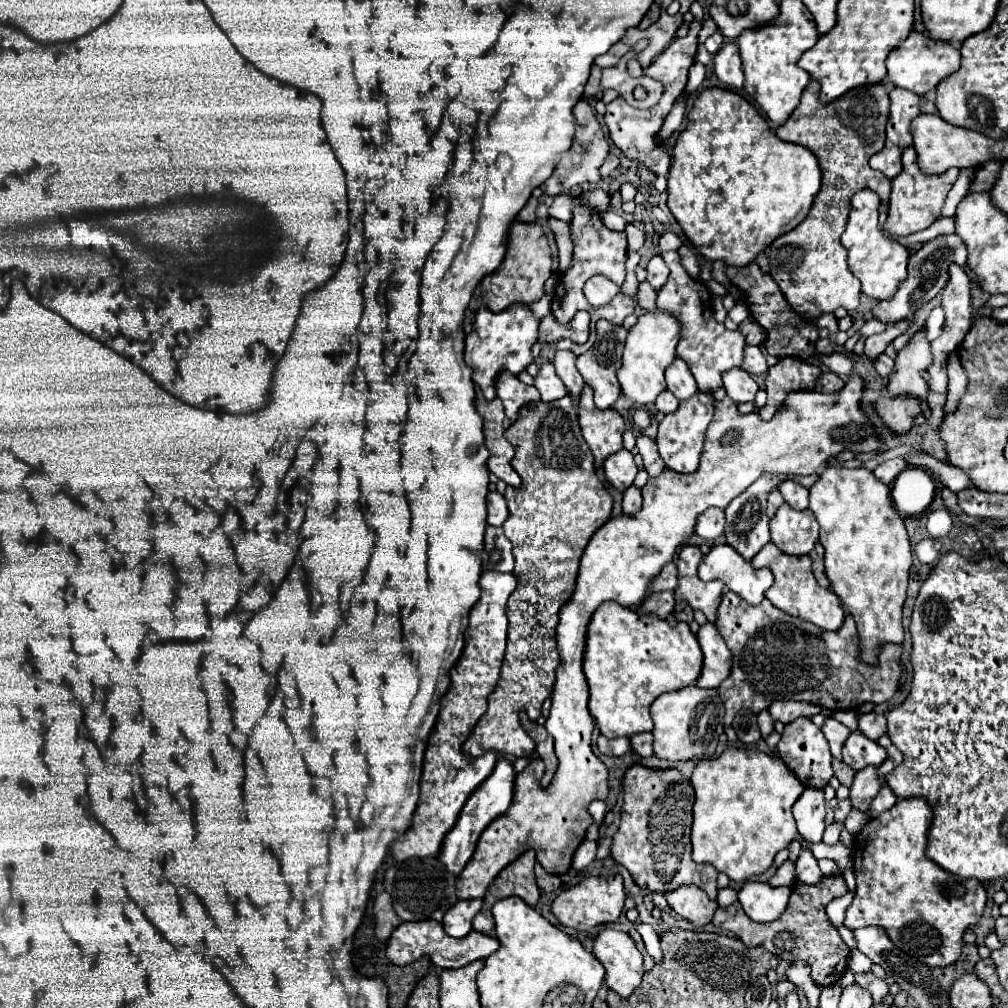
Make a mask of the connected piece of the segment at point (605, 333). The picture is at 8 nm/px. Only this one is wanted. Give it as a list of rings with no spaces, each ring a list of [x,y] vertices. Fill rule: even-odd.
[[[599,320],[597,322],[597,338],[595,344],[577,358],[577,368],[585,380],[585,384],[589,384],[595,392],[595,406],[605,410],[611,408],[615,404],[615,400],[621,396],[621,384],[617,380],[617,370],[621,368],[621,354],[623,354],[623,346],[625,346],[625,338],[627,338],[627,330],[623,326],[615,326],[609,320]]]

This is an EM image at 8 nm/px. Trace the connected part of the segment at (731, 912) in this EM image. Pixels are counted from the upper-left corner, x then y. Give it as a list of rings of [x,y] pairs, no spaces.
[[[825,876],[819,884],[813,884],[813,886],[803,884],[803,882],[795,882],[789,904],[777,920],[765,922],[765,924],[751,922],[751,918],[747,918],[747,914],[743,914],[743,908],[739,906],[739,902],[735,902],[727,910],[719,908],[715,912],[713,924],[717,928],[731,930],[733,934],[737,934],[737,938],[749,948],[763,946],[771,954],[775,954],[777,958],[787,960],[787,962],[805,960],[811,966],[811,980],[817,986],[831,986],[831,984],[837,984],[841,980],[841,976],[845,974],[849,950],[843,944],[839,932],[827,922],[825,904],[831,898],[845,894],[845,890],[847,890],[847,886],[841,876]]]

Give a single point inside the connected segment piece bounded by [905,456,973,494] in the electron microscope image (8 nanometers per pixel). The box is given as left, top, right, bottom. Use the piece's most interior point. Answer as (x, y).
(955, 479)

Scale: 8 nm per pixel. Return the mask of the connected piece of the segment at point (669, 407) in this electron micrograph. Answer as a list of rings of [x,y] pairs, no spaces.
[[[663,390],[659,396],[657,396],[657,400],[655,400],[655,408],[659,410],[659,412],[675,412],[677,410],[677,406],[679,406],[679,400],[669,392],[669,390]]]

